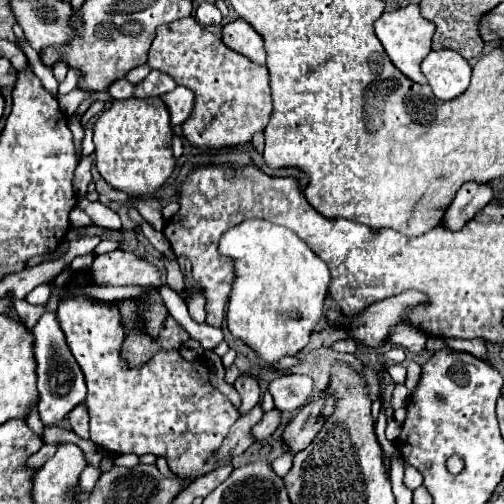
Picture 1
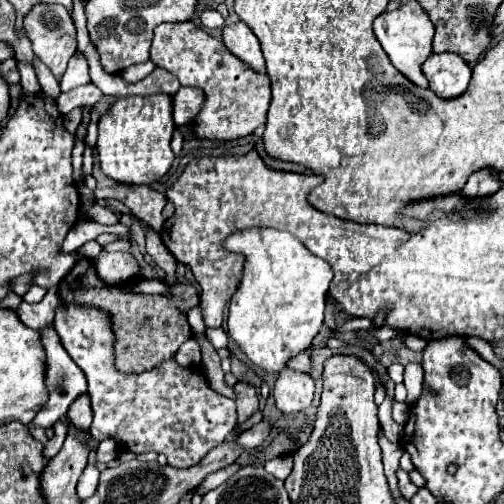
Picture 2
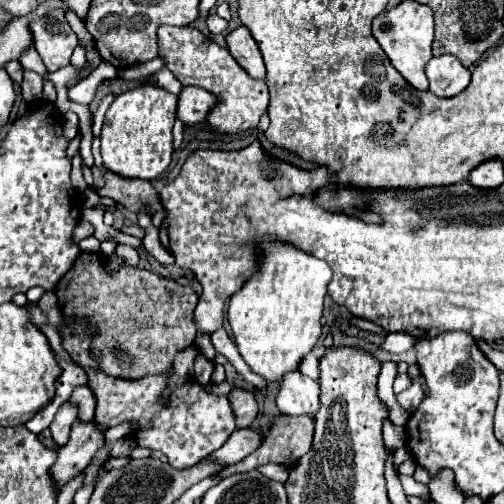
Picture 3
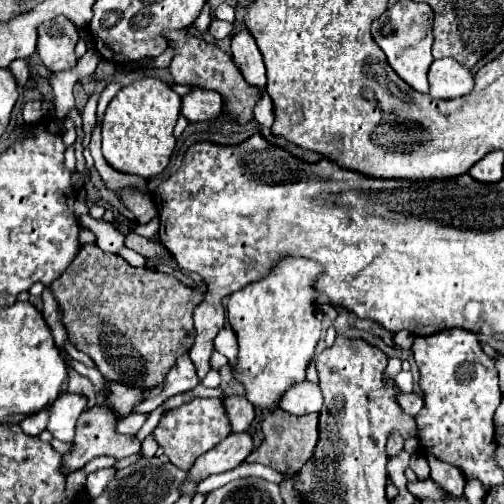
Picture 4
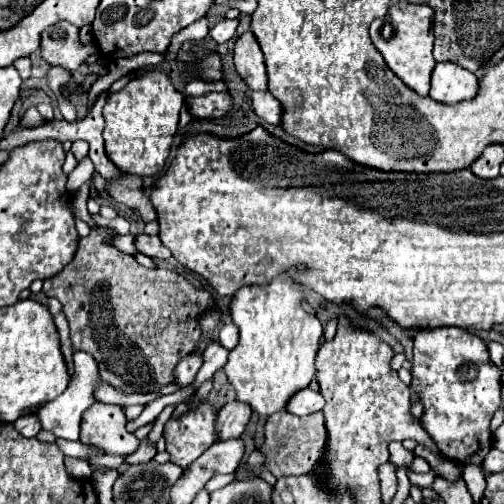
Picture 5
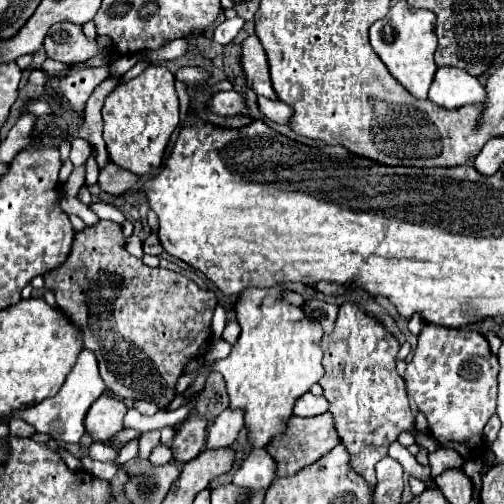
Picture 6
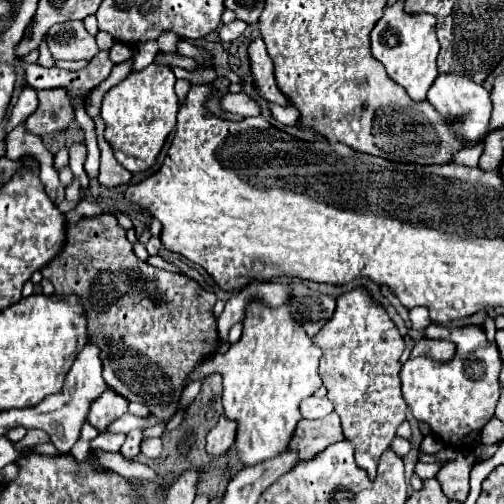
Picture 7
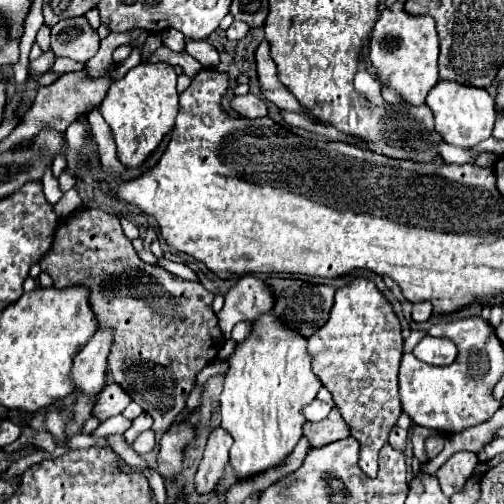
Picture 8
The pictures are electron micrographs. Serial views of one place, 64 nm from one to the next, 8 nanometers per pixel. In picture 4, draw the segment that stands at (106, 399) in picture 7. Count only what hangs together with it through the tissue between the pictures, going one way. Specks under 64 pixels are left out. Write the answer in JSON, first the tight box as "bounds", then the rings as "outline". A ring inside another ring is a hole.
{"bounds":[64,406,140,474],"outline":[[[94,406],[86,410],[78,424],[76,424],[76,438],[74,438],[74,450],[70,454],[64,454],[64,474],[70,474],[78,468],[82,468],[86,462],[90,462],[96,456],[114,456],[124,458],[140,452],[140,440],[136,436],[124,436],[116,432],[120,418],[108,408],[108,406]]]}

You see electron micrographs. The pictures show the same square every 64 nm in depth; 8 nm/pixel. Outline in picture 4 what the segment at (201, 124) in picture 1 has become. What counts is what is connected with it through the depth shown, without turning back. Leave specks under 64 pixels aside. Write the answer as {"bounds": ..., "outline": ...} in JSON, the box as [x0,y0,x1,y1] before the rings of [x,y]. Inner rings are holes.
{"bounds":[164,30,260,122],"outline":[[[172,30],[164,32],[168,36],[168,42],[176,46],[176,56],[170,64],[170,72],[174,76],[174,82],[178,84],[190,84],[190,86],[200,86],[206,90],[216,90],[224,96],[224,110],[236,116],[240,122],[248,122],[254,118],[252,108],[256,100],[260,98],[260,90],[252,88],[246,84],[246,80],[240,76],[240,70],[232,62],[232,58],[218,50],[214,44],[206,44],[202,38],[190,34],[188,30]]]}

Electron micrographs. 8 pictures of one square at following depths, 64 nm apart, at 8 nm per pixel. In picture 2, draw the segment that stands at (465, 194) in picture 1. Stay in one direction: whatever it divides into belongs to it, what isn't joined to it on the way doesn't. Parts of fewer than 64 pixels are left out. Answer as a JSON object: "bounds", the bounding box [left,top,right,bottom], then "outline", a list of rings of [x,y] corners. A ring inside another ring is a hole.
{"bounds":[462,168,502,196],"outline":[[[484,168],[484,170],[474,172],[468,178],[466,186],[462,188],[462,194],[466,194],[466,196],[488,196],[488,194],[496,192],[500,186],[502,186],[500,174],[498,172],[490,172],[488,168]]]}

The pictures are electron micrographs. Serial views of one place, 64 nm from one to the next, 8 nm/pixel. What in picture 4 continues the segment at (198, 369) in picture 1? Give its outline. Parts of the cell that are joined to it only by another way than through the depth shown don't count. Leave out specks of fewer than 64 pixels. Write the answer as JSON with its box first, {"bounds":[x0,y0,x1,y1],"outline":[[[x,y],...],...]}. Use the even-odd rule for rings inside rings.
{"bounds":[106,382,230,470],"outline":[[[112,382],[112,384],[110,384],[110,396],[108,396],[106,406],[110,406],[120,418],[124,418],[124,416],[128,416],[128,414],[132,412],[132,408],[140,402],[142,392],[144,392],[144,390],[136,390],[136,388],[128,388],[128,386],[124,386],[124,384]],[[194,398],[192,402],[170,410],[154,430],[154,436],[158,444],[164,448],[164,454],[170,458],[174,466],[182,470],[188,470],[198,456],[208,452],[208,448],[214,448],[214,444],[224,440],[226,434],[230,434],[230,424],[220,398],[210,398],[210,400]]]}

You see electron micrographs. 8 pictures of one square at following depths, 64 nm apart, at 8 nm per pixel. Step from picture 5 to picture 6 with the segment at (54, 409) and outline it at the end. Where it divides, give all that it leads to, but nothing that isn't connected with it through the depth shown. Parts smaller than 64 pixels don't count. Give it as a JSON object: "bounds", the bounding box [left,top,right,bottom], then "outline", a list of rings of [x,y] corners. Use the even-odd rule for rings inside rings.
{"bounds":[2,350,106,444],"outline":[[[82,350],[78,354],[78,360],[74,364],[74,368],[70,370],[64,386],[58,390],[56,396],[42,400],[40,404],[32,406],[32,408],[24,408],[24,410],[16,410],[10,416],[4,416],[2,424],[10,424],[10,420],[24,420],[28,422],[36,432],[46,432],[50,434],[50,438],[54,438],[56,442],[66,442],[66,444],[76,444],[80,440],[80,436],[84,434],[84,416],[88,412],[88,408],[92,406],[92,402],[96,398],[100,398],[106,390],[104,380],[98,374],[98,360],[90,350]]]}

